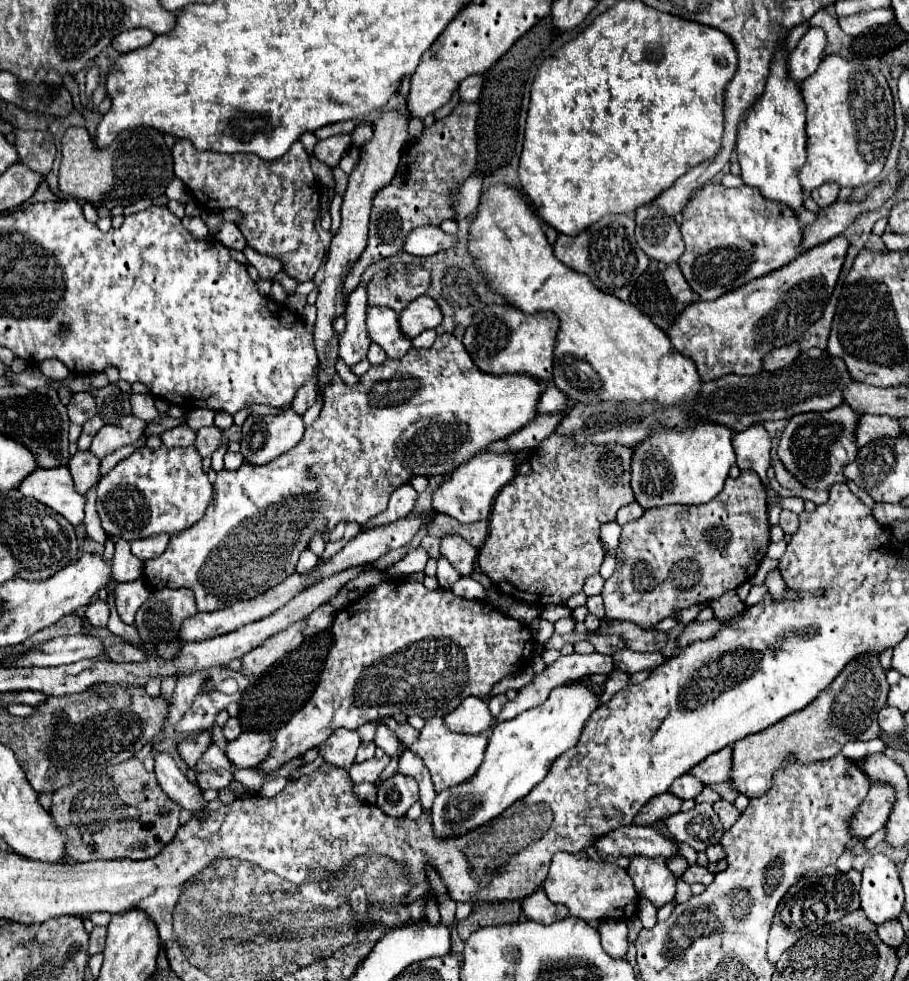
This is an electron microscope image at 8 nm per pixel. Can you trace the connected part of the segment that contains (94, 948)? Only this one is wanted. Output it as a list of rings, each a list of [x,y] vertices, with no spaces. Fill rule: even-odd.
[[[95,928],[89,936],[89,956],[99,954],[105,948],[105,938],[107,938],[107,928]]]

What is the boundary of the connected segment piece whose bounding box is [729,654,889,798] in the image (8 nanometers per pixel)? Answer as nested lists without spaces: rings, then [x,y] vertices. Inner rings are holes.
[[[867,654],[865,658],[857,658],[845,666],[833,684],[825,688],[807,708],[733,744],[733,766],[729,778],[733,790],[745,794],[747,798],[763,796],[773,786],[773,774],[783,768],[789,758],[795,758],[799,764],[811,764],[833,758],[847,742],[877,738],[877,712],[885,706],[887,692],[889,684],[881,670],[879,656]]]

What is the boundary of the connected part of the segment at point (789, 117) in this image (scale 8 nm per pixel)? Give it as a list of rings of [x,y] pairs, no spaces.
[[[781,46],[771,66],[763,96],[739,122],[737,156],[743,182],[751,188],[757,188],[767,200],[791,208],[797,220],[805,226],[815,220],[815,214],[803,206],[803,190],[799,184],[799,170],[805,162],[805,106],[797,84],[787,78],[785,58],[787,52],[785,46]]]

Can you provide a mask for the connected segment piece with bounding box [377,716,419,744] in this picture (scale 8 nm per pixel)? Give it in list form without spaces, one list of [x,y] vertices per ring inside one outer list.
[[[387,716],[387,718],[379,718],[377,722],[381,722],[381,724],[385,724],[385,726],[389,726],[399,738],[401,738],[401,742],[405,742],[405,744],[411,744],[411,742],[415,742],[415,738],[419,738],[419,732],[415,730],[415,728],[411,728],[407,722],[405,724],[399,724],[399,722],[395,722],[393,720],[393,716]]]

